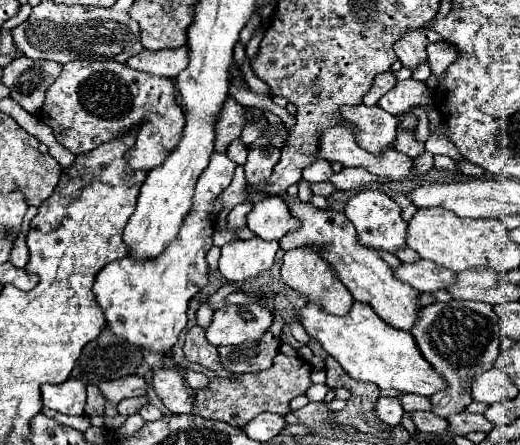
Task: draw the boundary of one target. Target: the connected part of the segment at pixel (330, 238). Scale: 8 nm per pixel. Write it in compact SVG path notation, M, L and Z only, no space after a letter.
M283 196L283 200L289 204L293 216L297 216L301 220L301 228L293 234L287 234L279 244L283 250L291 250L297 246L303 246L303 242L321 242L325 244L325 258L331 262L331 266L335 268L337 276L343 280L343 284L347 286L347 290L353 294L355 300L359 302L369 302L371 308L375 310L375 314L387 322L389 326L397 328L397 330L407 330L411 332L411 328L417 322L419 310L421 306L419 302L419 290L411 288L407 282L395 280L393 270L387 266L387 262L379 256L379 252L363 248L357 244L357 236L355 236L355 228L353 224L347 220L347 216L343 212L335 212L335 210L319 210L313 204L303 204L299 200L291 200L287 196Z

